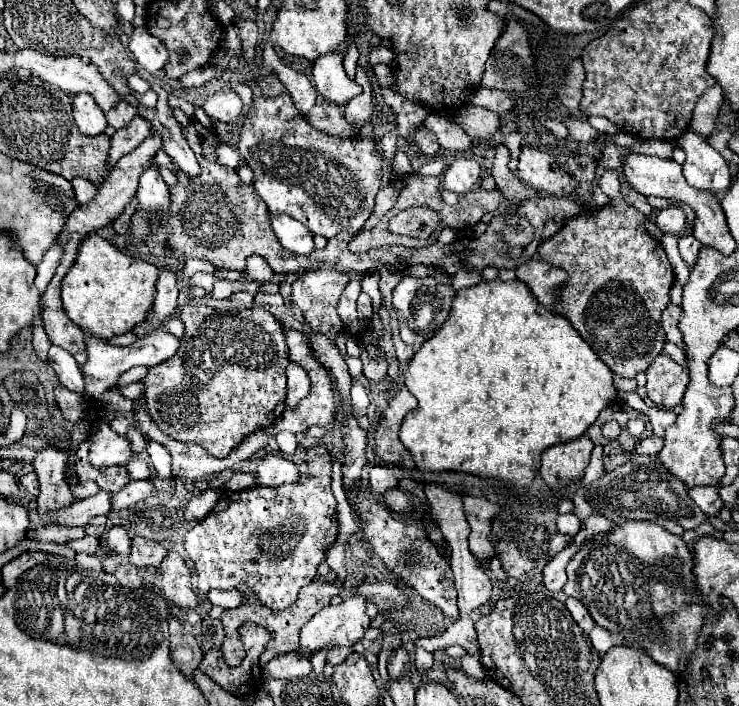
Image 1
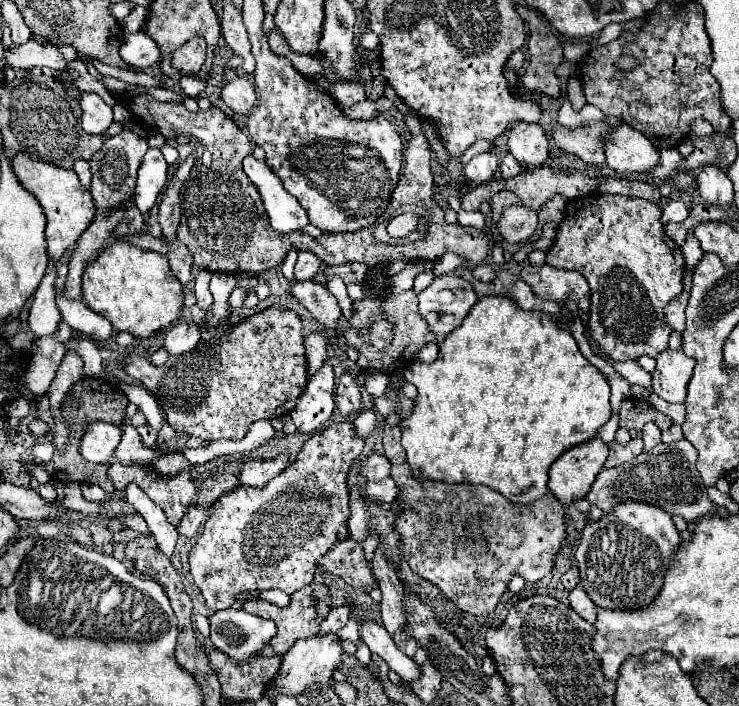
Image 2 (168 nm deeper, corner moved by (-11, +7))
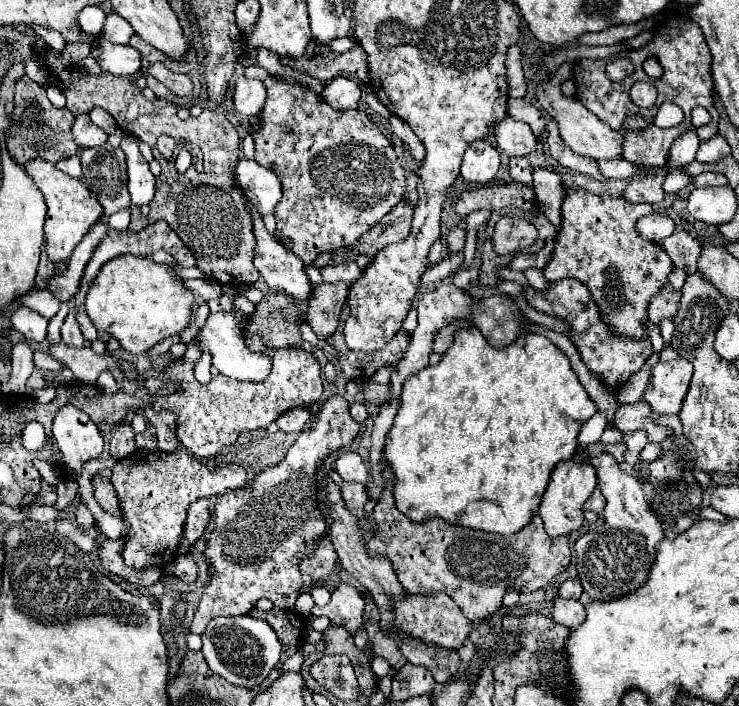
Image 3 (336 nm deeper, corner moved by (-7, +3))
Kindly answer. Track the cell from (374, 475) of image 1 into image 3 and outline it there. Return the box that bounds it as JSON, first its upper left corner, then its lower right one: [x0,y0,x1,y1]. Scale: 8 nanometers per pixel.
[336,452,368,484]

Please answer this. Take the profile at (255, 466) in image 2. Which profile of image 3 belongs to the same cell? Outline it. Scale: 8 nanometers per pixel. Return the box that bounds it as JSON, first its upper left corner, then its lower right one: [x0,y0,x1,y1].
[110,448,246,570]

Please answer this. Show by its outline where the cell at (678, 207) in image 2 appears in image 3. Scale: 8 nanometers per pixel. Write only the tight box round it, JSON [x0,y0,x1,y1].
[636,212,676,242]

